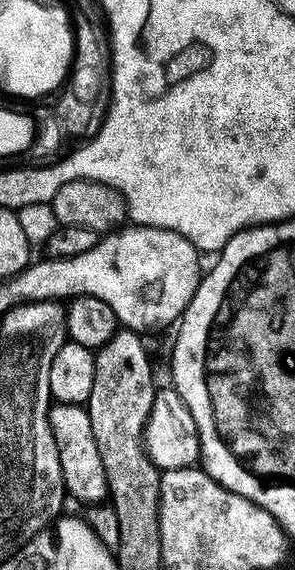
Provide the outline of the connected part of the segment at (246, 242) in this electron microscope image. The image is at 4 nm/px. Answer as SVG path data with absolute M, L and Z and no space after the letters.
M272 222L269 224L261 224L244 228L241 232L236 232L235 237L229 240L225 247L218 253L215 265L211 269L206 269L205 275L200 279L197 290L193 294L193 298L189 302L189 306L183 312L181 319L178 321L179 337L175 340L175 349L171 352L171 380L176 394L183 399L183 405L201 406L201 404L209 404L207 394L205 394L205 384L201 378L201 354L203 354L203 342L205 342L205 332L207 326L219 306L219 300L223 296L223 290L229 282L229 278L233 276L233 272L237 270L237 266L243 264L243 260L251 258L257 252L263 252L267 248L271 248L273 244L277 244L279 240L279 223Z

